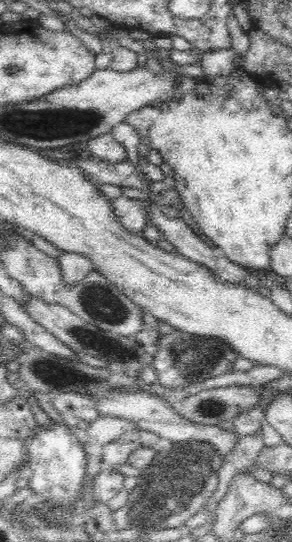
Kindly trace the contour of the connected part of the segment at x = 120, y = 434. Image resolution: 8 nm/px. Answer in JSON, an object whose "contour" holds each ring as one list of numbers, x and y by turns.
{"contour":[[100,415,98,419,90,423,86,432,89,442,104,446,108,445,108,443,119,441,124,437,132,439,137,435,134,422,116,416,102,417]]}

